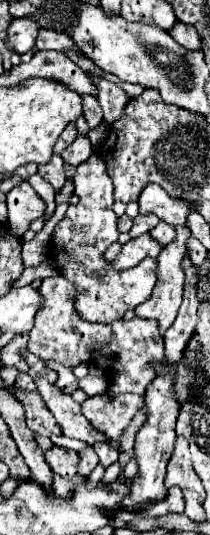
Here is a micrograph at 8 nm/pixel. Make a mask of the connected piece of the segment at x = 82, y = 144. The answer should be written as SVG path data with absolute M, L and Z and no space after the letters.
M78 135L78 139L76 139L68 149L64 149L62 159L64 159L64 163L78 167L78 165L80 165L80 163L84 163L90 155L92 155L90 139L88 139L88 137L80 137L80 135Z

